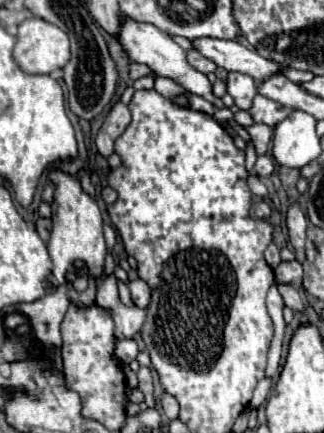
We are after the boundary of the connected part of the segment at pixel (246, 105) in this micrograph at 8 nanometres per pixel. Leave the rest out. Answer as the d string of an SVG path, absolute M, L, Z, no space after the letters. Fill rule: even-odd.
M229 73L227 77L227 93L235 99L235 105L243 111L251 109L251 101L257 95L255 81L243 73Z

